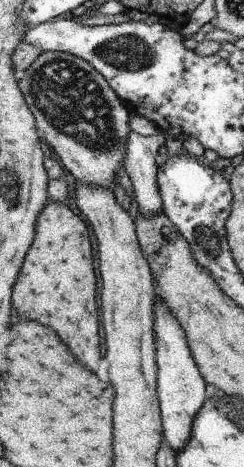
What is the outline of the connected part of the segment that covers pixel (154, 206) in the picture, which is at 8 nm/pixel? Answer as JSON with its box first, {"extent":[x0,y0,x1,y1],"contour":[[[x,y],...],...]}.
{"extent":[123,131,166,219],"contour":[[[130,131],[127,140],[123,167],[133,185],[137,215],[151,219],[162,214],[162,196],[157,180],[158,166],[155,158],[159,148],[165,145],[166,136],[160,132],[158,135],[144,137]]]}

